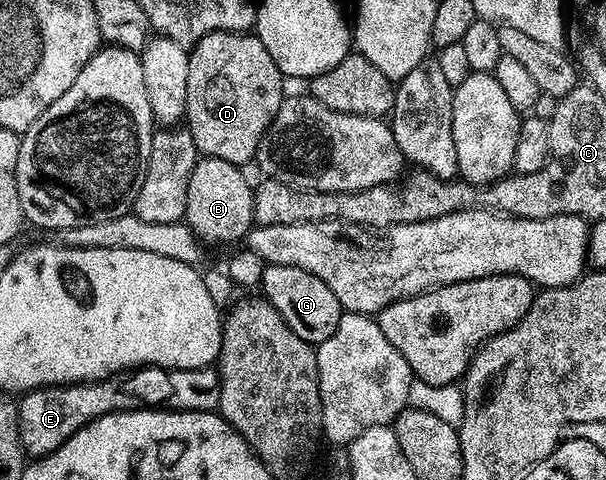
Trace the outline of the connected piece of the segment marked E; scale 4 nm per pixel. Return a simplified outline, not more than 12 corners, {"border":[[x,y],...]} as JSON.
{"border":[[144,365],[21,394],[23,454],[109,413],[220,403],[217,368]]}

